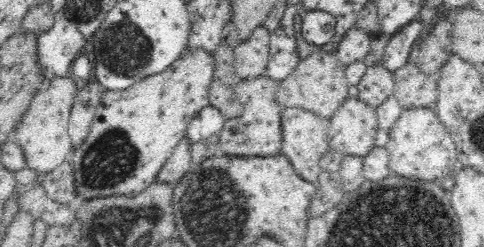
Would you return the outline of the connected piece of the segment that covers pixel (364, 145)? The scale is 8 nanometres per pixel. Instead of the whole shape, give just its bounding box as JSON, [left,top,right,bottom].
[329,98,379,156]

